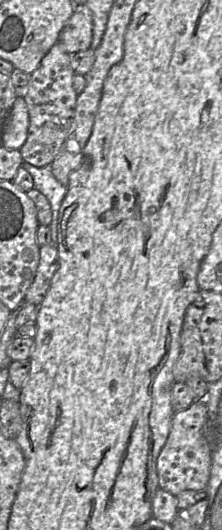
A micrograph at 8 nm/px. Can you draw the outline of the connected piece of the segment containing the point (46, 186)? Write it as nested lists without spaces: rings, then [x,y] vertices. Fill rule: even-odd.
[[[23,161],[22,166],[33,177],[34,188],[43,193],[50,202],[52,220],[49,227],[51,229],[52,244],[56,246],[58,214],[62,201],[67,193],[67,187],[55,178],[50,164],[43,167],[36,167]]]

